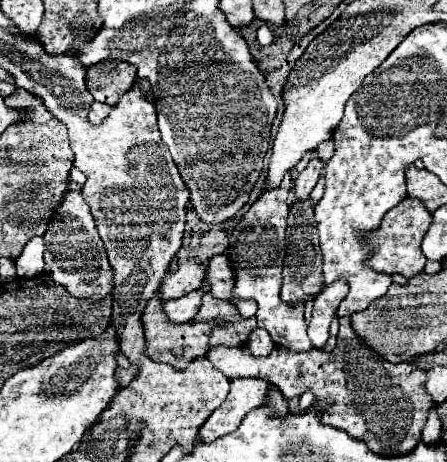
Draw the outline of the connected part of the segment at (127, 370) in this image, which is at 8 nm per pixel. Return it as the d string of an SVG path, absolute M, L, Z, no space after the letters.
M118 353L116 363L118 363L118 369L116 369L118 385L120 385L120 387L126 387L126 385L136 377L136 367L132 367L132 365L128 363L128 359L126 359L122 353Z

